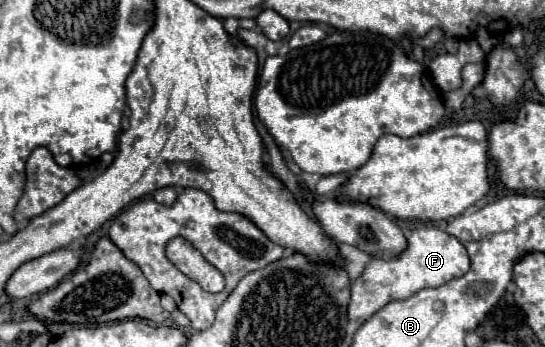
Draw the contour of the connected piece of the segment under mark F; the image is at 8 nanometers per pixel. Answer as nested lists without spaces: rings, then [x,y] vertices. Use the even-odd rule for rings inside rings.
[[[419,226],[411,230],[407,238],[407,248],[401,252],[401,256],[391,260],[375,256],[369,260],[363,274],[351,286],[351,302],[347,308],[349,320],[365,322],[379,308],[391,302],[393,296],[399,296],[399,300],[407,300],[409,296],[423,288],[437,288],[453,278],[463,276],[467,268],[469,268],[467,250],[463,248],[463,244],[459,244],[459,240],[455,240],[455,236],[443,232],[437,226]]]

